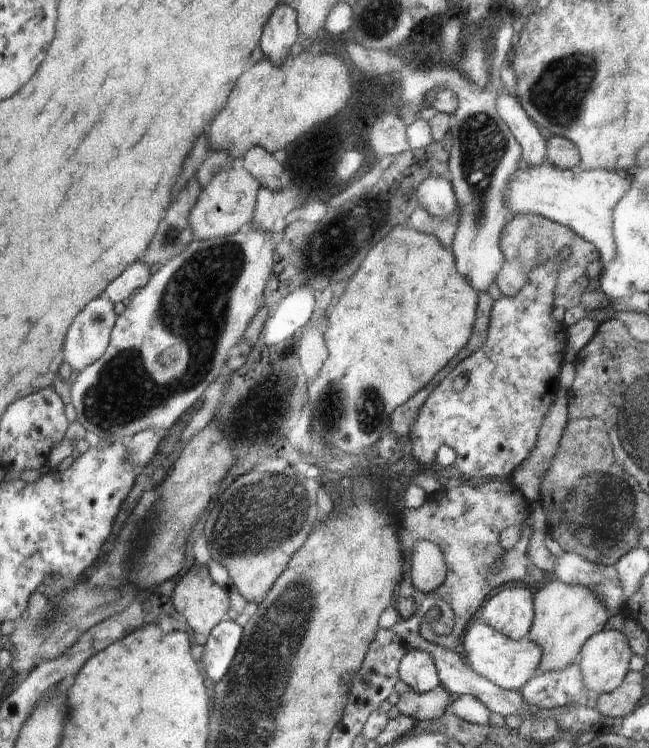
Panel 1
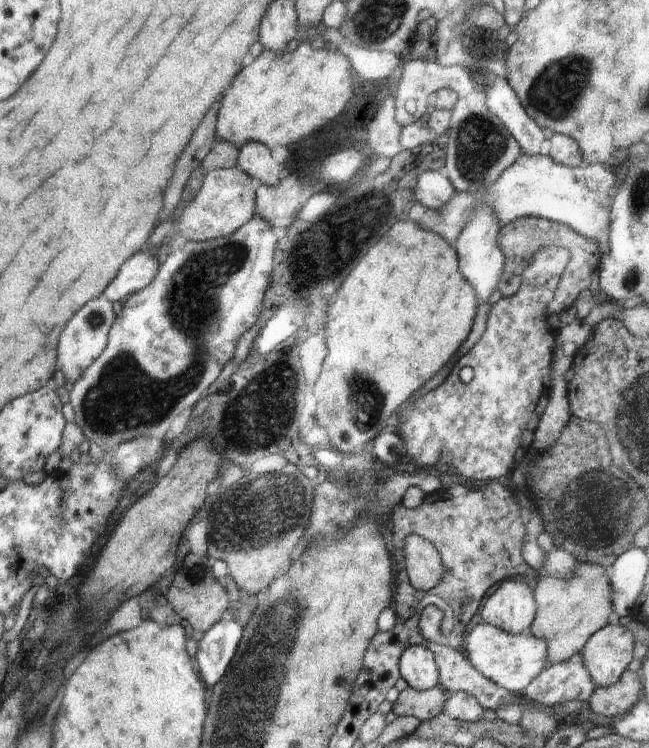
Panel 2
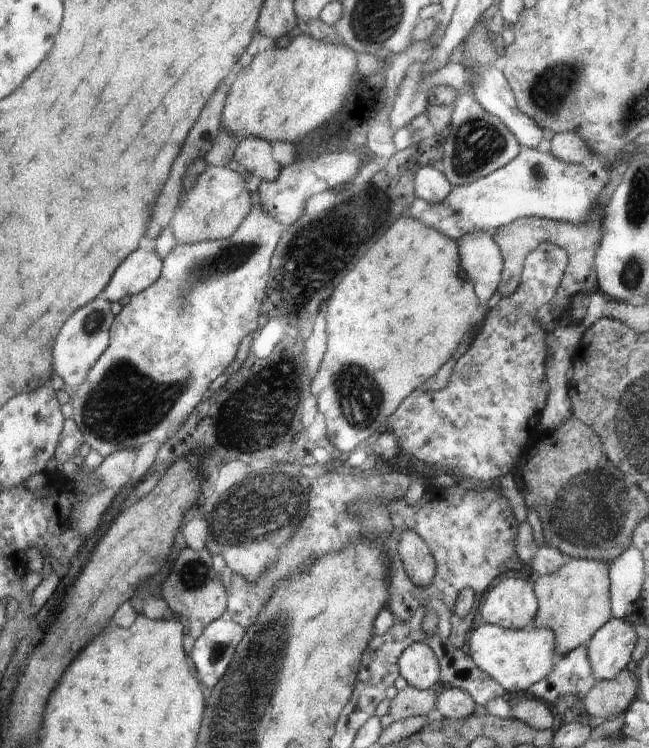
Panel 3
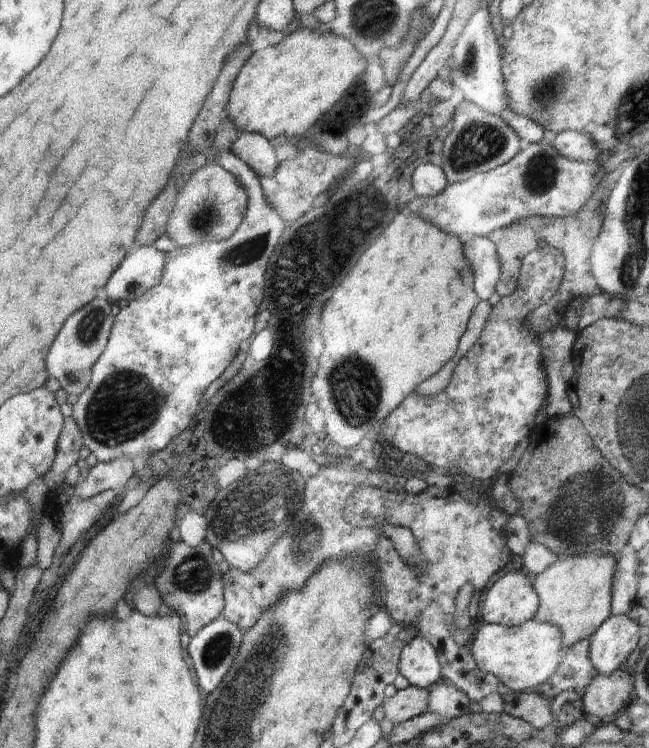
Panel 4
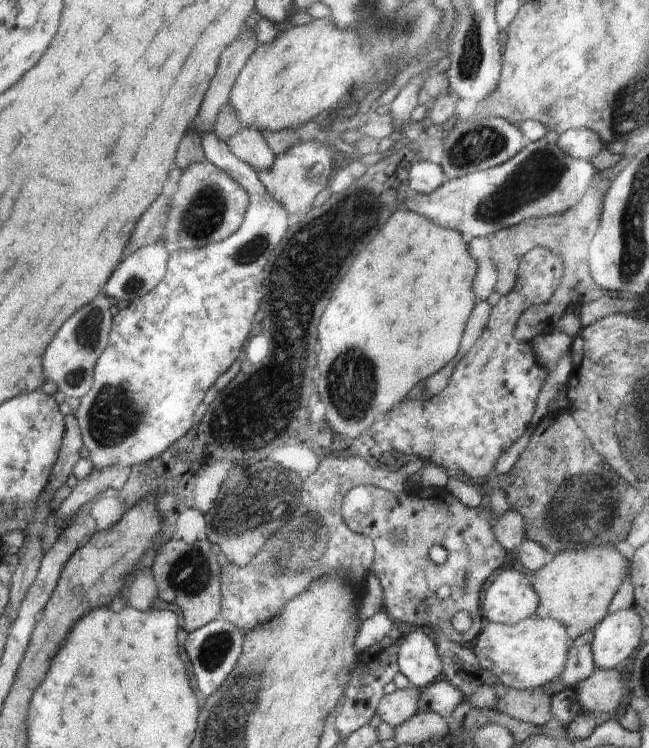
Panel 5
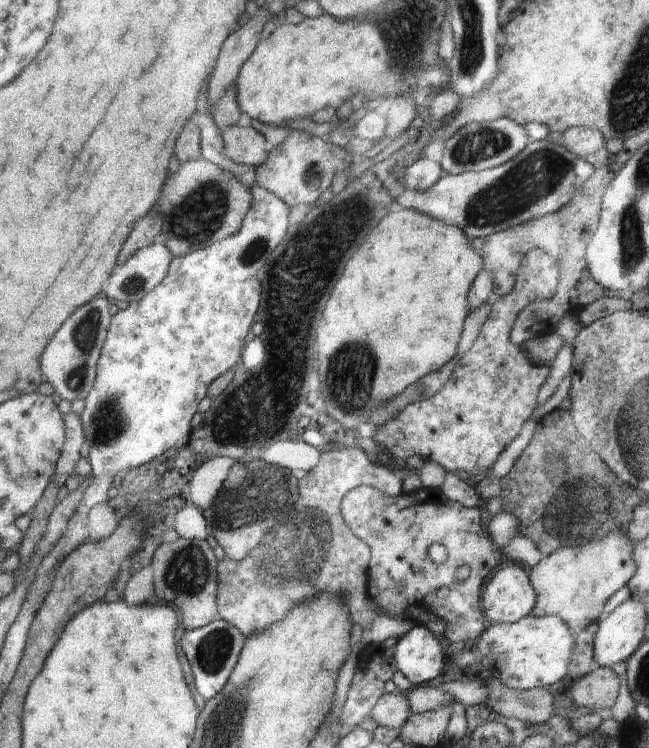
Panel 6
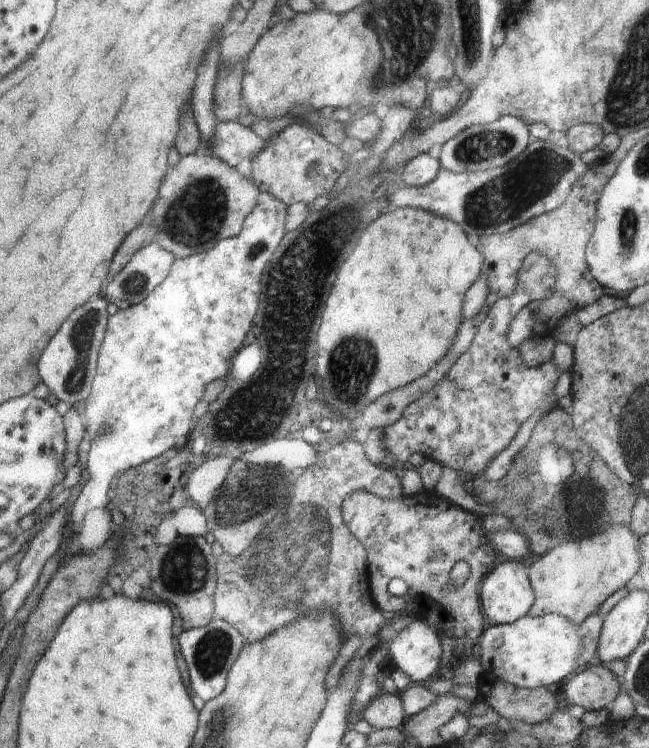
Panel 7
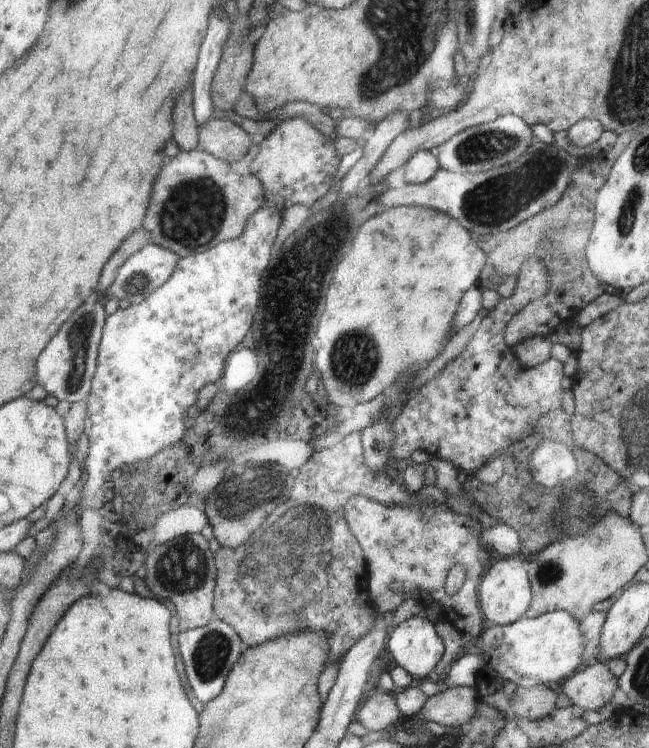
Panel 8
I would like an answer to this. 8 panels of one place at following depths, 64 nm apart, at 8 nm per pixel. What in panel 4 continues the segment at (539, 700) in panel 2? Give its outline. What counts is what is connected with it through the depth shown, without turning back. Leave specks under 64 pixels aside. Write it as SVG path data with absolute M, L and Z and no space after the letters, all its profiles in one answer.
M591 639L578 641L570 649L564 650L562 661L554 676L536 688L536 692L552 701L555 695L564 690L584 692L590 681L597 674L589 657Z

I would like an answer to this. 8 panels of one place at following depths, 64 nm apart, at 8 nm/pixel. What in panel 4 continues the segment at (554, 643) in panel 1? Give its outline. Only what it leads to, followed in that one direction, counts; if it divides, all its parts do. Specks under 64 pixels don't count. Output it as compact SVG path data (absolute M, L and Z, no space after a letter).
M586 553L566 557L534 576L535 590L539 595L539 610L534 619L541 623L554 623L562 631L563 650L570 649L578 641L590 639L612 615L614 566L616 560L610 554Z

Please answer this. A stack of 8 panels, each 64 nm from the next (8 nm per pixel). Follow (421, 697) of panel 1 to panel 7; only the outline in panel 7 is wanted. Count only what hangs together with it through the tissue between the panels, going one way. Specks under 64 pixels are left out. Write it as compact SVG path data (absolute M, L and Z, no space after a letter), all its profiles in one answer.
M380 692L364 711L362 720L370 723L375 730L382 728L403 729L408 715L405 713L398 694Z

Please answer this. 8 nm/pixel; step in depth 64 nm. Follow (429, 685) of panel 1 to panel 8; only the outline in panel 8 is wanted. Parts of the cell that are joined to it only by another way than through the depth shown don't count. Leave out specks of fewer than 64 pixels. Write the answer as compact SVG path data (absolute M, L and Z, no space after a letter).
M414 616L396 627L390 627L386 646L394 664L401 666L418 682L428 678L434 666L440 662L444 646L434 626L426 617Z

